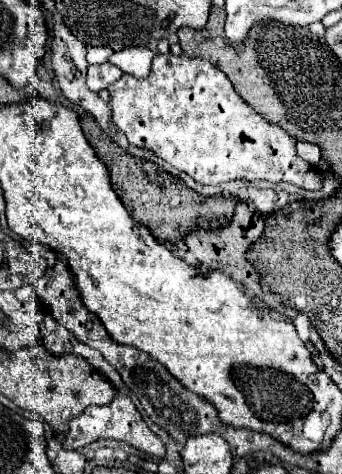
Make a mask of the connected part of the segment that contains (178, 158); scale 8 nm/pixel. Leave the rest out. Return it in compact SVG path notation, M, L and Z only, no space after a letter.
M158 54L154 56L150 74L140 80L122 74L120 80L108 86L112 120L126 134L126 138L142 148L152 150L174 168L190 174L198 184L224 184L236 178L290 182L304 190L322 188L322 176L296 156L296 140L280 126L268 122L262 114L252 110L234 90L228 76L206 60L188 58L186 54Z

